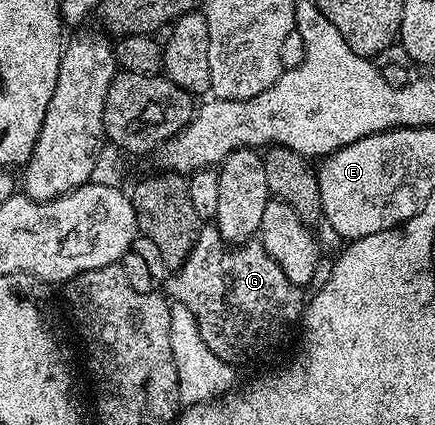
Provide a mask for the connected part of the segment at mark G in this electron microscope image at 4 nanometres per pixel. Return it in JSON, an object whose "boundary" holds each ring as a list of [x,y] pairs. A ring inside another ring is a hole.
{"boundary":[[[212,225],[199,228],[196,243],[186,261],[175,273],[167,276],[166,291],[175,302],[190,309],[200,330],[200,340],[228,365],[236,365],[239,359],[246,358],[251,351],[258,350],[263,343],[282,334],[291,323],[299,324],[306,306],[305,292],[295,287],[282,273],[282,269],[278,269],[278,263],[266,253],[259,241],[226,245],[224,238]]]}

